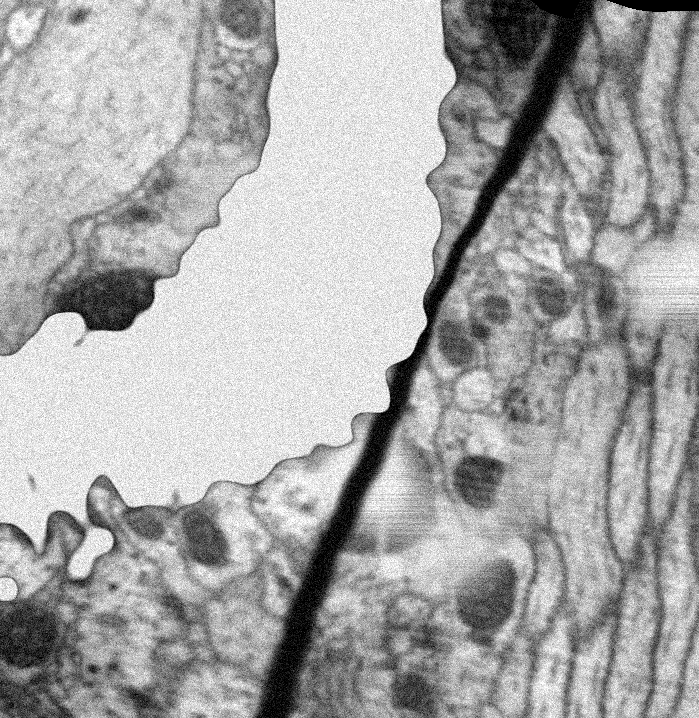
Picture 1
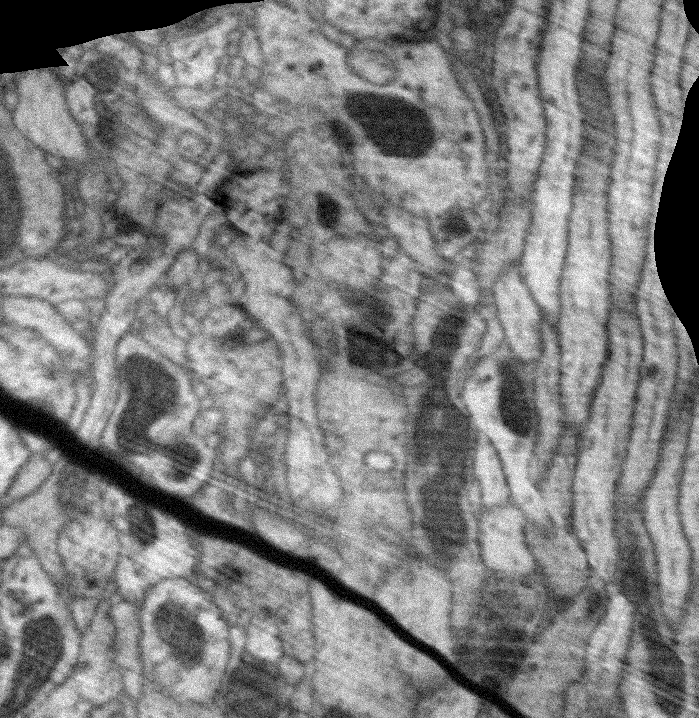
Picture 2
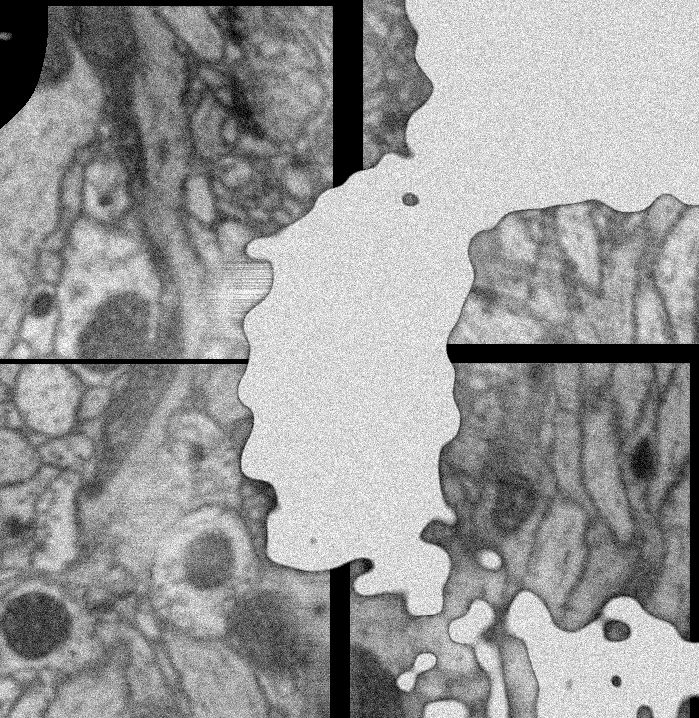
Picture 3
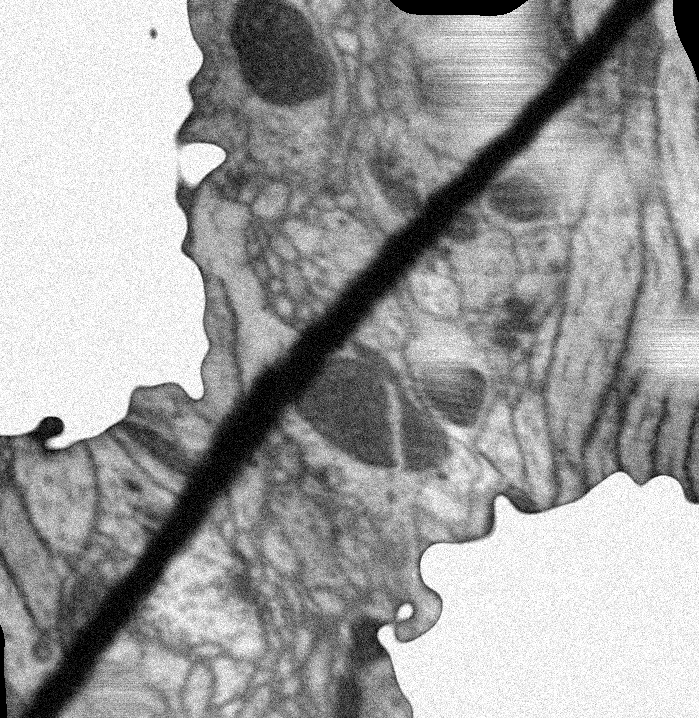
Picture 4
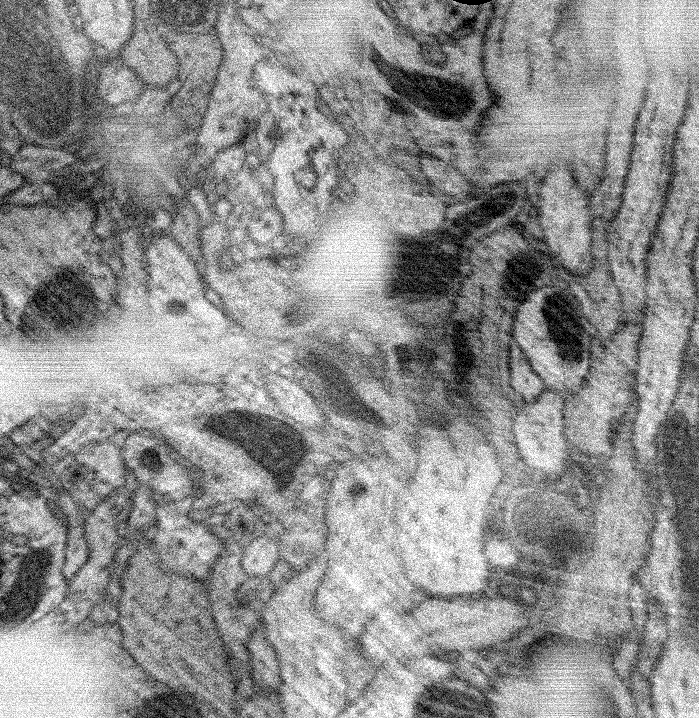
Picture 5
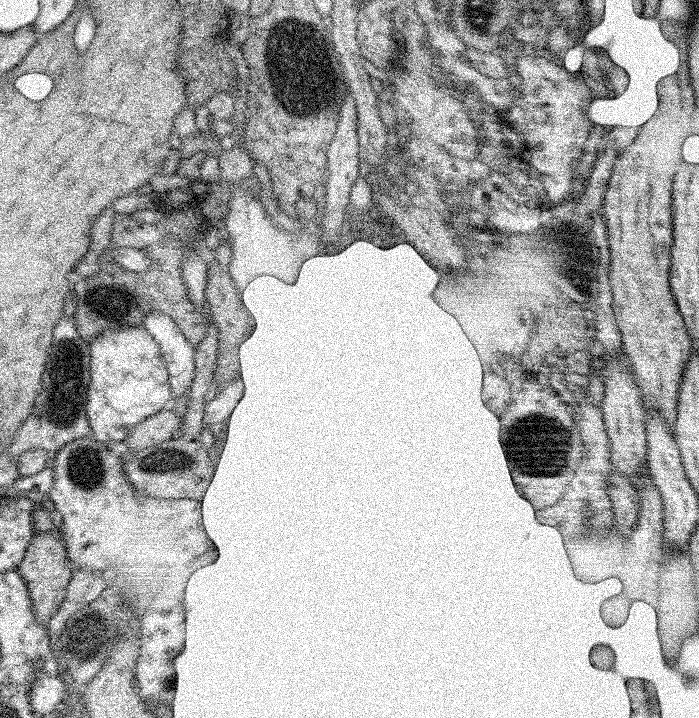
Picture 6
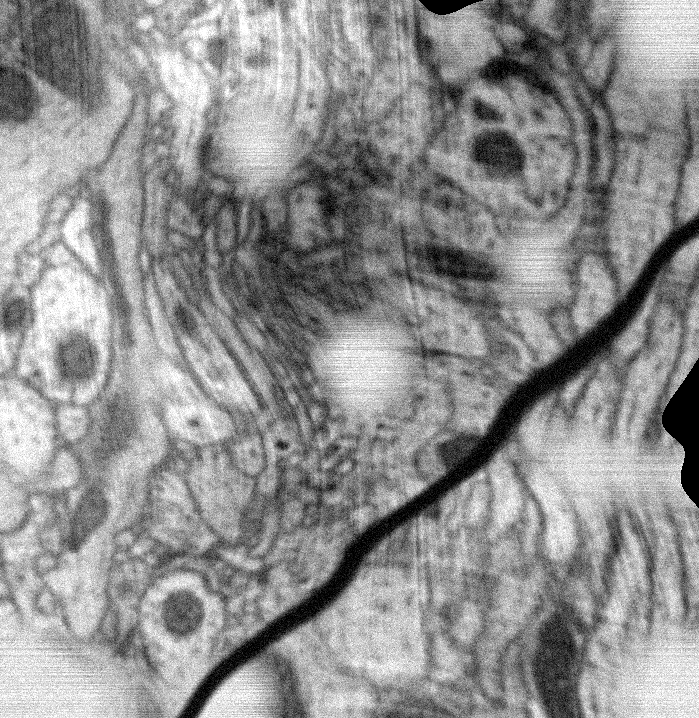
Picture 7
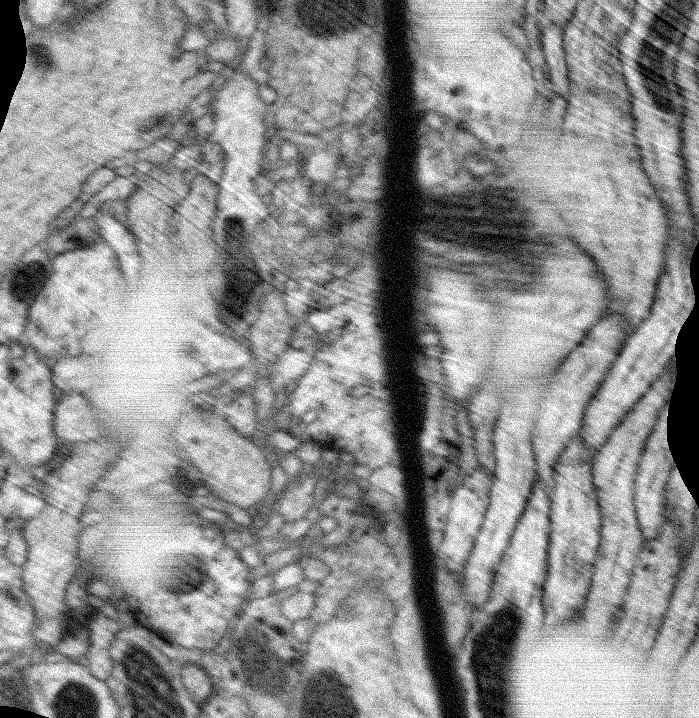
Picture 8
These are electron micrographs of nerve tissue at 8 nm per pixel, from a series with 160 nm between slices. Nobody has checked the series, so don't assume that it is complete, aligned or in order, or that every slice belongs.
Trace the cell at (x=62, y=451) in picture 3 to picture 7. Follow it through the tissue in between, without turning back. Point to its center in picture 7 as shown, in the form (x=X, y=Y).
(x=65, y=472)

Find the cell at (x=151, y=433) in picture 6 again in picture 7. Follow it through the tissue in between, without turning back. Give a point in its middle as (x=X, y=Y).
(x=71, y=422)

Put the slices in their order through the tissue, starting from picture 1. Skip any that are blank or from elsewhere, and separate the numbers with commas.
1, 4, 6, 8, 7, 3, 2, 5

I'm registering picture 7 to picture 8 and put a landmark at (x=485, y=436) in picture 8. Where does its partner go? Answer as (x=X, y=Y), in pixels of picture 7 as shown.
(x=504, y=457)

